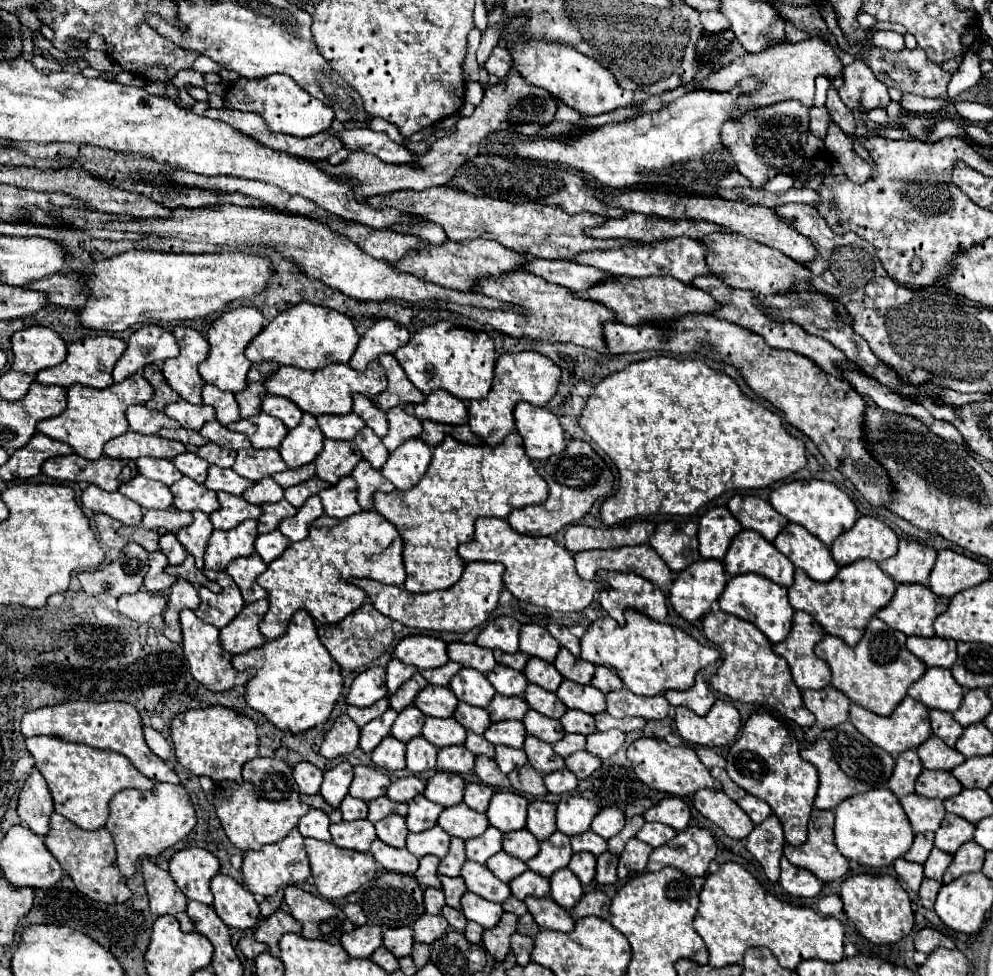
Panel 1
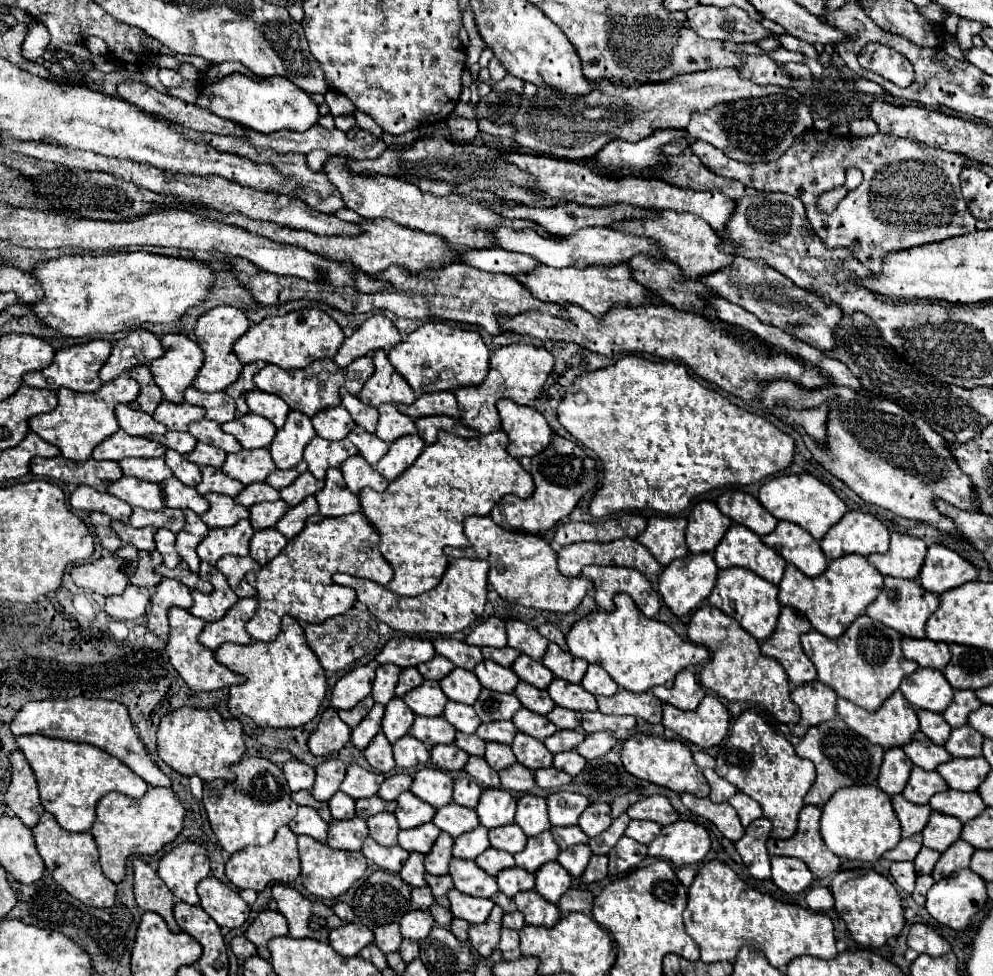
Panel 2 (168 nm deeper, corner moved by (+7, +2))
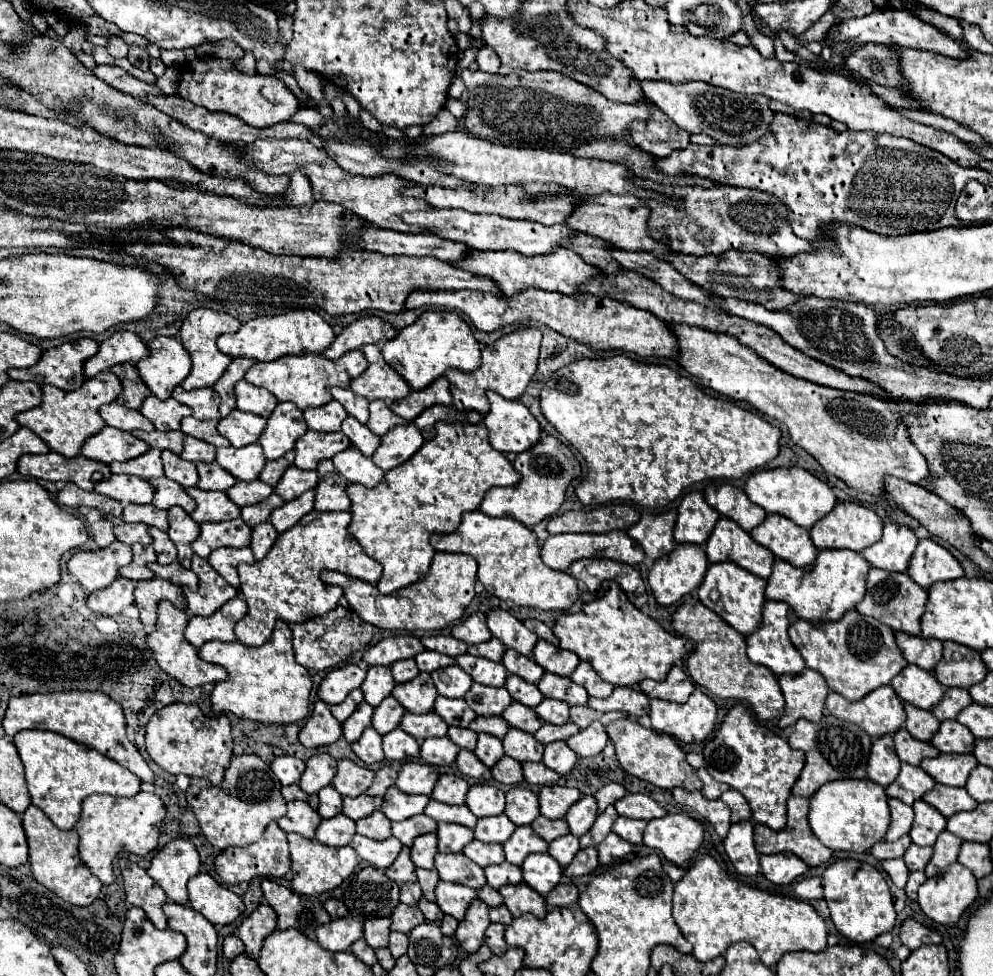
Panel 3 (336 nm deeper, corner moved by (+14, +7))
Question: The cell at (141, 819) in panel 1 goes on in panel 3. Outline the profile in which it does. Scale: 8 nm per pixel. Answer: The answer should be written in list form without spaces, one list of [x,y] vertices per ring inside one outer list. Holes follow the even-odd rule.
[[[140,791],[134,799],[124,797],[112,797],[112,795],[90,795],[82,803],[80,821],[76,823],[76,831],[80,835],[78,843],[78,855],[82,857],[82,863],[90,869],[92,875],[96,875],[104,885],[114,883],[114,871],[112,861],[116,853],[136,853],[136,855],[148,855],[158,845],[160,825],[166,817],[164,803],[154,793]]]

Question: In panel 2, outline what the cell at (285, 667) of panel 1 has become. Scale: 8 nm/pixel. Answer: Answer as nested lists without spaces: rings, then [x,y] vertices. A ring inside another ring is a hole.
[[[285,616],[281,634],[271,642],[251,644],[223,644],[215,652],[217,662],[231,672],[247,676],[247,682],[229,688],[229,710],[233,716],[245,714],[259,726],[271,728],[299,728],[311,722],[327,694],[327,678],[317,656],[307,646],[303,628],[293,616]]]

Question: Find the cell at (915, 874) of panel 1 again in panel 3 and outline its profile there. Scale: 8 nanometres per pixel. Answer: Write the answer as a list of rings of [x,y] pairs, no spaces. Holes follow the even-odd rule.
[[[888,859],[888,861],[882,861],[882,869],[888,873],[888,877],[892,879],[892,883],[896,887],[904,887],[906,885],[906,879],[908,879],[908,869],[906,869],[906,863],[902,859]]]

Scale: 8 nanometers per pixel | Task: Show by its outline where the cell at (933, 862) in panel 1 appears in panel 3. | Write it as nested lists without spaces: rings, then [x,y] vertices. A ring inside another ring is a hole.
[[[910,845],[902,859],[906,861],[906,867],[908,867],[910,871],[918,871],[918,869],[924,869],[924,867],[926,867],[926,863],[930,861],[930,857],[932,857],[932,847]]]

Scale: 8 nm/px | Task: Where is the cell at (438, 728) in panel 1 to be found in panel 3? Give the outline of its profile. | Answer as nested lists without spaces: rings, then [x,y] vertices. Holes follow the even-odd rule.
[[[430,711],[424,715],[416,715],[416,713],[404,713],[400,727],[410,733],[412,737],[416,737],[420,743],[428,737],[444,737],[448,731],[446,721],[442,721],[442,717],[438,717],[438,713]]]

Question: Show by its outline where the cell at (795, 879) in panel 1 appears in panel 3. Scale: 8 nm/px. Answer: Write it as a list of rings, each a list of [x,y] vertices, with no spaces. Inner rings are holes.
[[[794,853],[760,855],[760,867],[766,879],[776,885],[788,885],[794,879],[808,873],[808,865],[802,859],[798,859]]]

